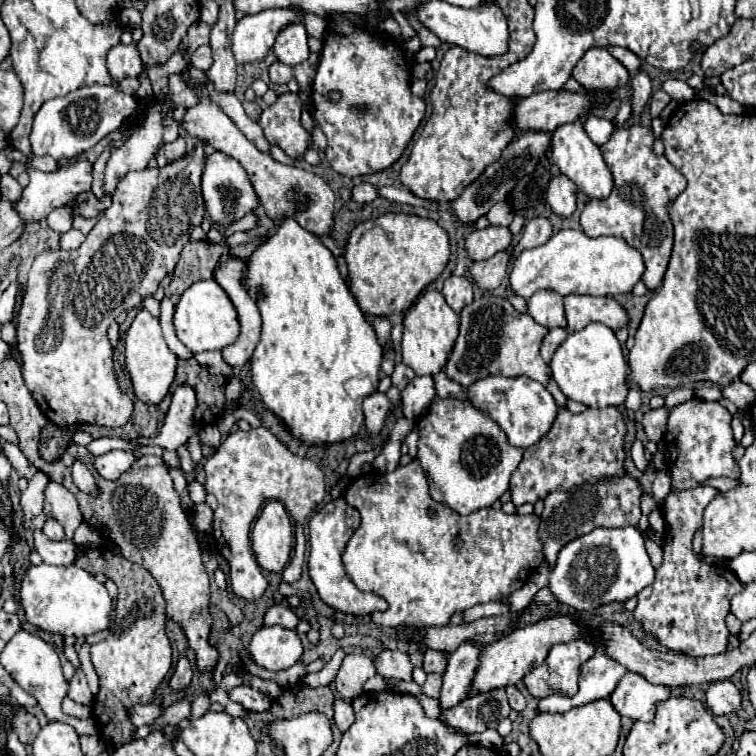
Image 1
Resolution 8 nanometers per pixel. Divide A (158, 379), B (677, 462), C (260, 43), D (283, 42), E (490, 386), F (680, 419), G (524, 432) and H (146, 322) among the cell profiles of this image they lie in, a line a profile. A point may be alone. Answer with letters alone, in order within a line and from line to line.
A H
B F
C
D
E G

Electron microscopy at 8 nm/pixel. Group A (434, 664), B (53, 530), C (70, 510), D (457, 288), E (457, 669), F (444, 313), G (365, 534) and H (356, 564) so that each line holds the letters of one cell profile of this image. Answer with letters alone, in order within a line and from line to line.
A
B
C
D
E
F
G H

